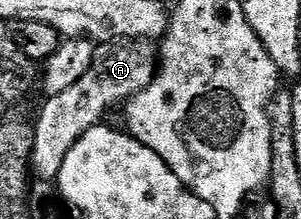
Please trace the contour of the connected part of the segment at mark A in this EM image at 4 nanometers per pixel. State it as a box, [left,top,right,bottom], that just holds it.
[31,40,159,180]

